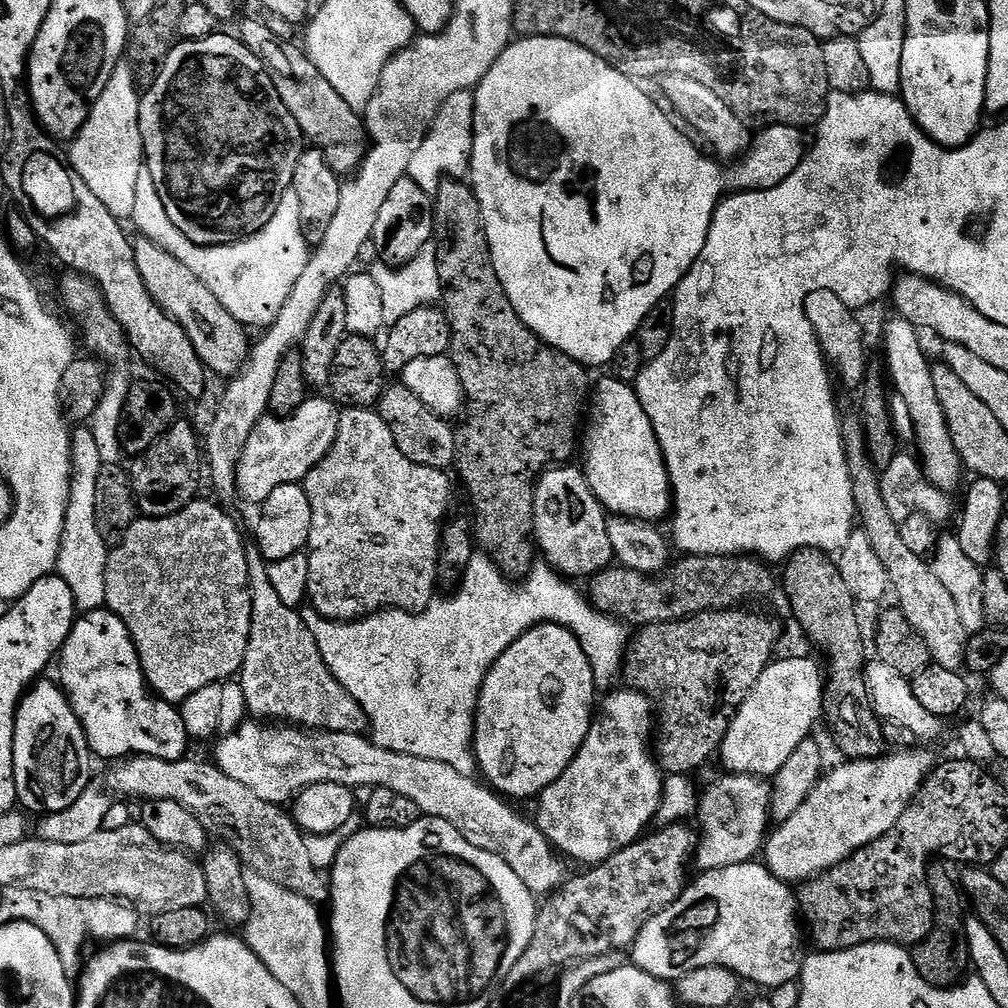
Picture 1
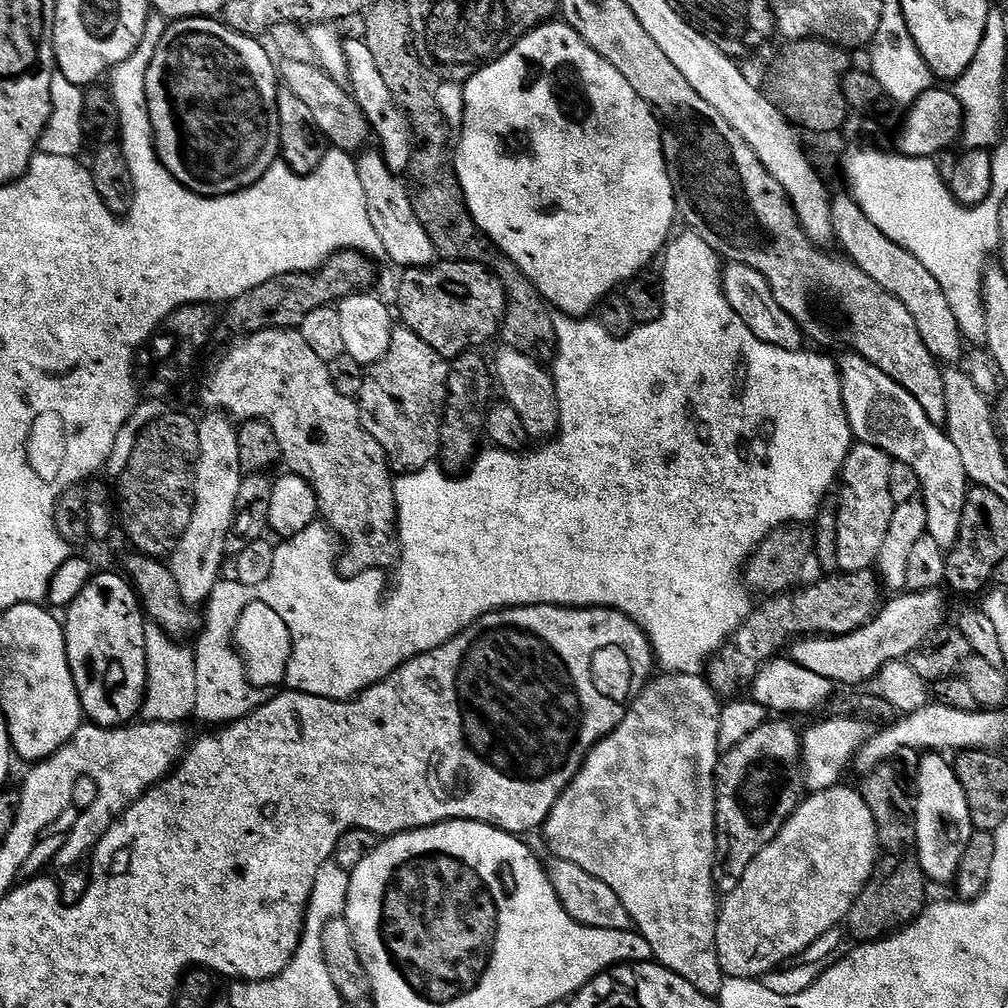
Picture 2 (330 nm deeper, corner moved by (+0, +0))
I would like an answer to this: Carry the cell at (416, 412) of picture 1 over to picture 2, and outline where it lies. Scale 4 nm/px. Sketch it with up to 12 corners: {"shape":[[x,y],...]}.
{"shape":[[393,327],[360,421],[393,473],[437,459],[449,361]]}

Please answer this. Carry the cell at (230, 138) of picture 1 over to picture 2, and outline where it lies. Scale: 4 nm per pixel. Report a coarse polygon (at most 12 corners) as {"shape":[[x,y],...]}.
{"shape":[[216,18],[146,70],[156,155],[200,196],[277,163],[278,68]]}

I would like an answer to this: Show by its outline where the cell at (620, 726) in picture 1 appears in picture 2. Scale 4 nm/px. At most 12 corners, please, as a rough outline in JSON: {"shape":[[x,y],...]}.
{"shape":[[660,674],[542,825],[719,997],[721,701]]}

